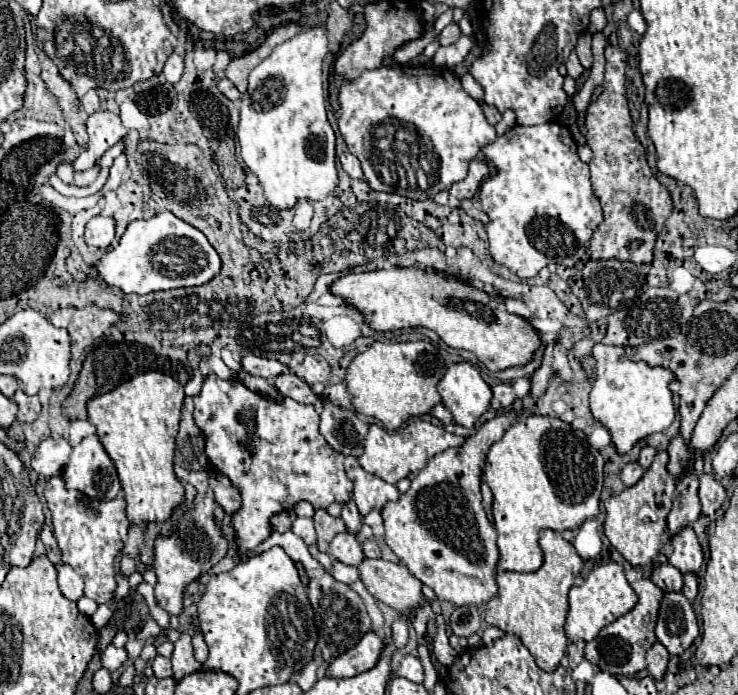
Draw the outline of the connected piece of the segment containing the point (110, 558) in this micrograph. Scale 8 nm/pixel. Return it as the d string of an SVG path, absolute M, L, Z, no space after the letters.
M52 476L46 480L44 498L52 512L54 536L62 552L62 562L70 564L82 576L86 584L84 596L96 602L110 602L116 592L114 556L124 548L126 532L130 526L126 518L124 498L114 498L112 502L92 502L92 498L84 498L82 494L80 500L80 492L66 490L60 476Z

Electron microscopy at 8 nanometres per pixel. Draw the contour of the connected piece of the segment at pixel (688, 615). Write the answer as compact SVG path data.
M664 592L656 622L656 638L670 654L682 654L700 634L690 600L682 592Z

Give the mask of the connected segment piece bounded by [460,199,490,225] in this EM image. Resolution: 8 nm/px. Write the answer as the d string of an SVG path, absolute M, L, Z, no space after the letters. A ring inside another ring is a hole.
M470 199L462 200L462 202L460 202L460 208L462 208L470 217L482 222L484 225L488 224L490 221L488 215L482 212L482 210Z

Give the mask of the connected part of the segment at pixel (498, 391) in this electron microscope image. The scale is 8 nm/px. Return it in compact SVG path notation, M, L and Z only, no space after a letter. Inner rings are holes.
M500 382L496 386L492 386L492 408L494 410L504 410L504 408L510 408L512 402L516 400L516 394L514 394L514 388L510 382Z

